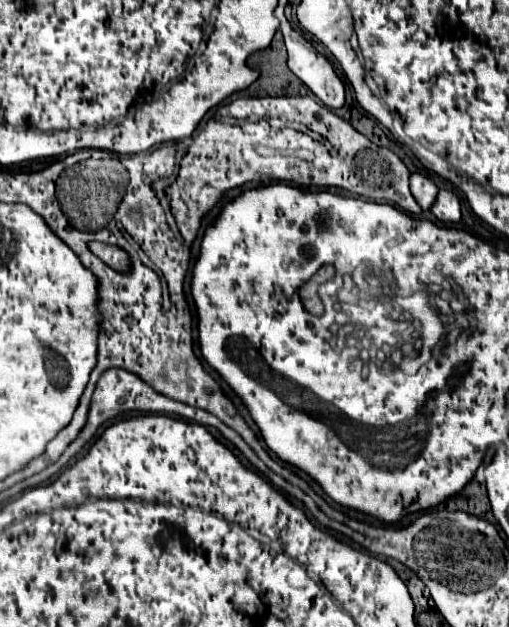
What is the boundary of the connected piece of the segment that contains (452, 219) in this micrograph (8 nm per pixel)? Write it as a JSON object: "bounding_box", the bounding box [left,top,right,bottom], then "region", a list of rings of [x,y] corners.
{"bounding_box":[430,189,460,223],"region":[[[440,189],[432,209],[430,209],[442,223],[458,223],[460,221],[460,201],[452,191]]]}

